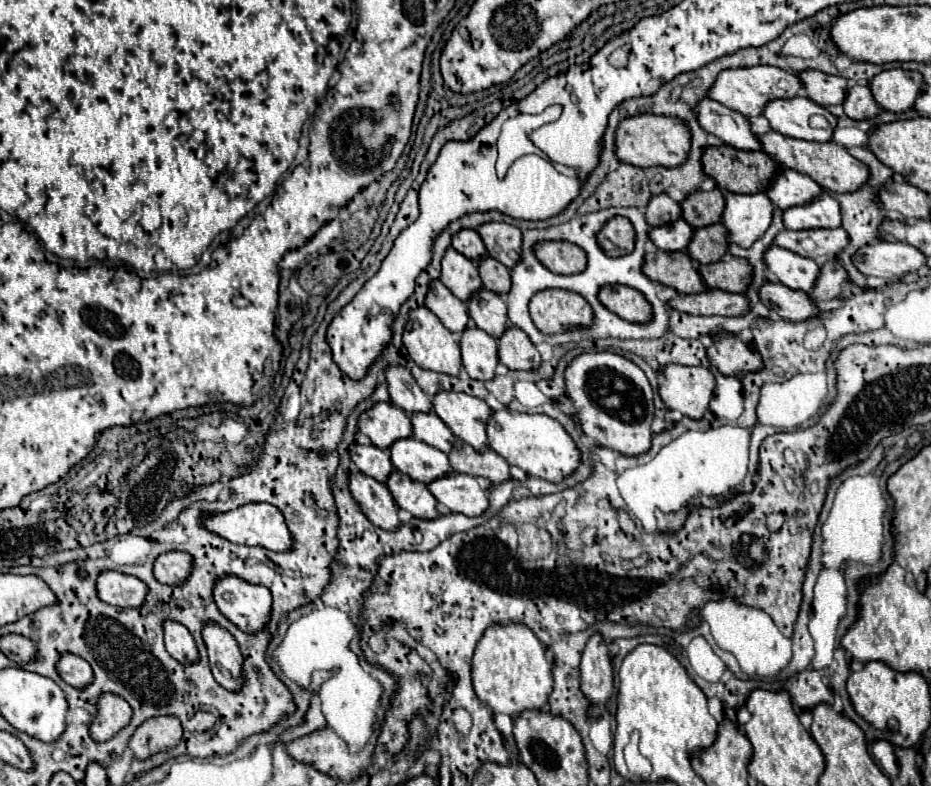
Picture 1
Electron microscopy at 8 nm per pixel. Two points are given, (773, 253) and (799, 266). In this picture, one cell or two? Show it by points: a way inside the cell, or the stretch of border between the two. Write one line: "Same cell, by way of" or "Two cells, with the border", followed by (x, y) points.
Same cell, by way of (787, 259)

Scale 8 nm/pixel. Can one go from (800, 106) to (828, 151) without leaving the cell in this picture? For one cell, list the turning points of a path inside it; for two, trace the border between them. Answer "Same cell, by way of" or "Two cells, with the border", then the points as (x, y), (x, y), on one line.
Two cells, with the border (772, 130), (780, 132), (780, 134), (784, 134), (784, 136), (789, 136), (790, 138), (799, 138), (800, 140), (814, 142), (831, 141)

